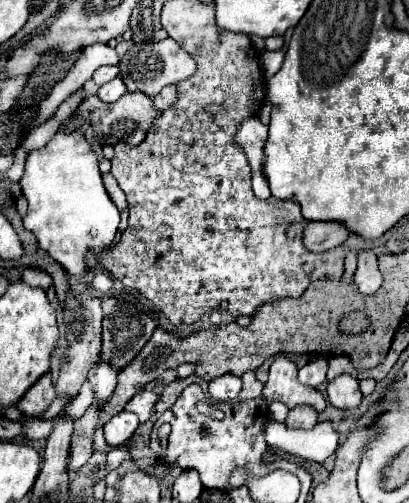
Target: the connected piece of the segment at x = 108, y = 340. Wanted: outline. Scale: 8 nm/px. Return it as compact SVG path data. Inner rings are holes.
M104 298L102 300L104 310L104 322L102 322L102 360L110 362L114 368L122 370L126 364L134 360L134 356L142 350L142 346L150 340L154 332L154 320L142 312L138 312L130 302L124 302L120 298Z

